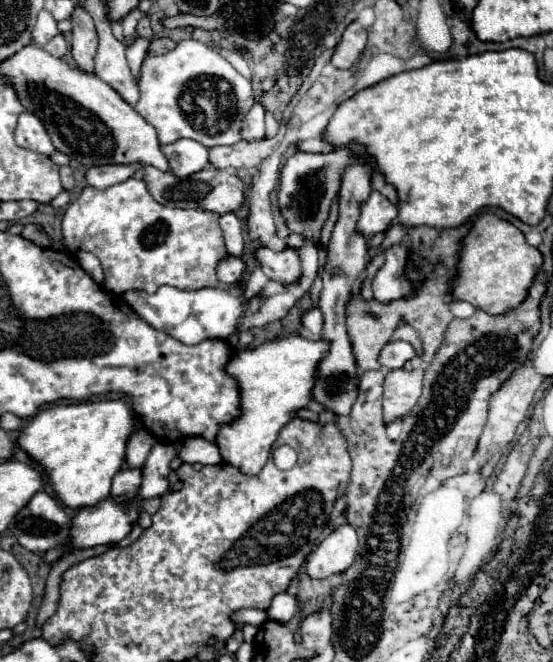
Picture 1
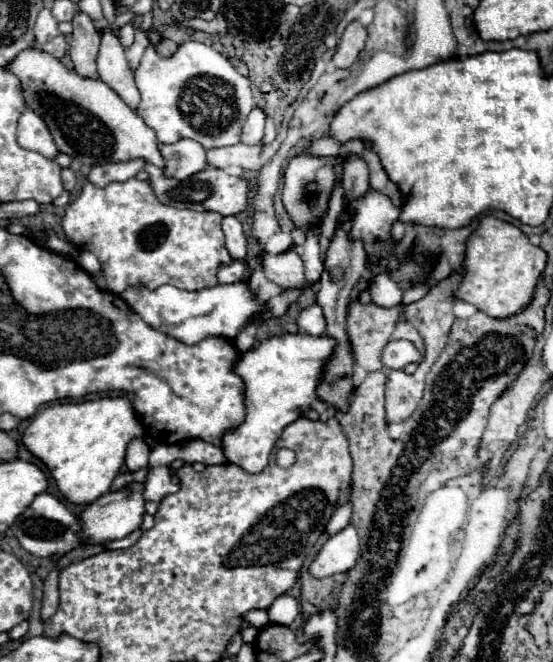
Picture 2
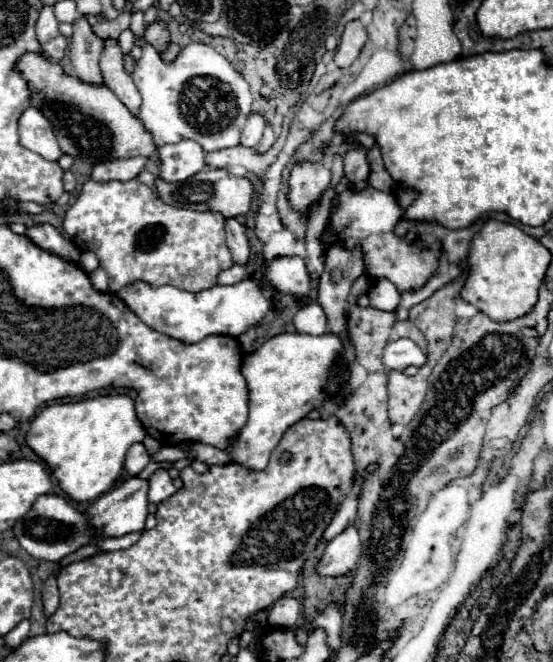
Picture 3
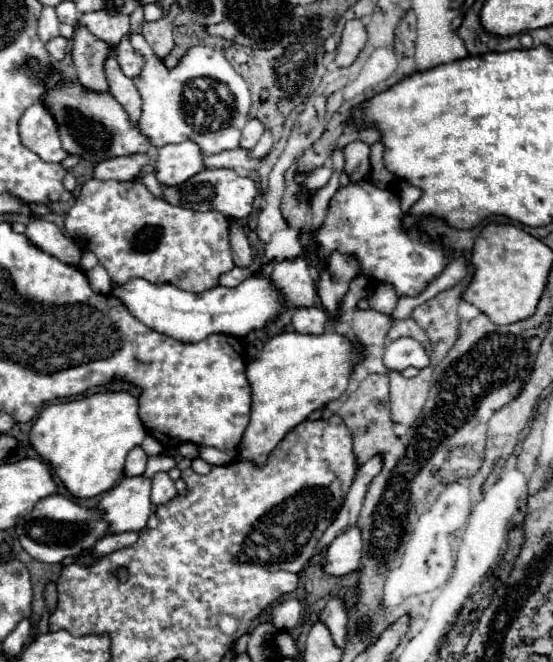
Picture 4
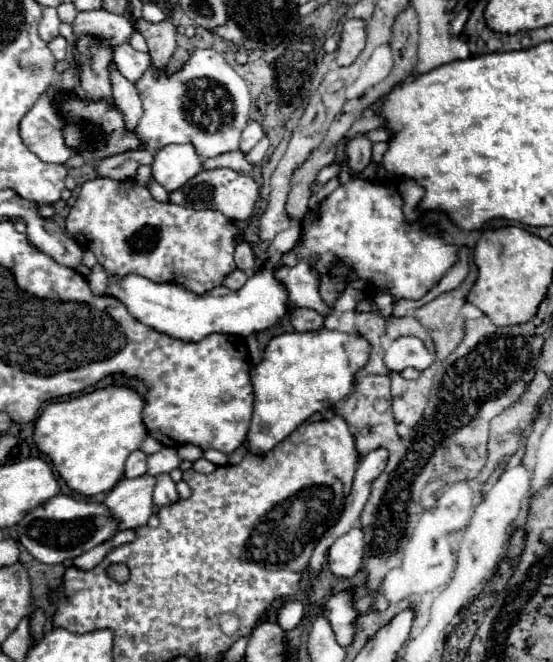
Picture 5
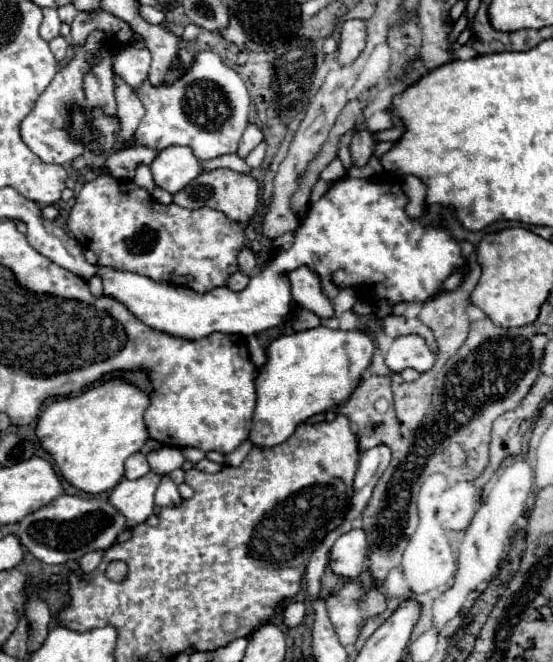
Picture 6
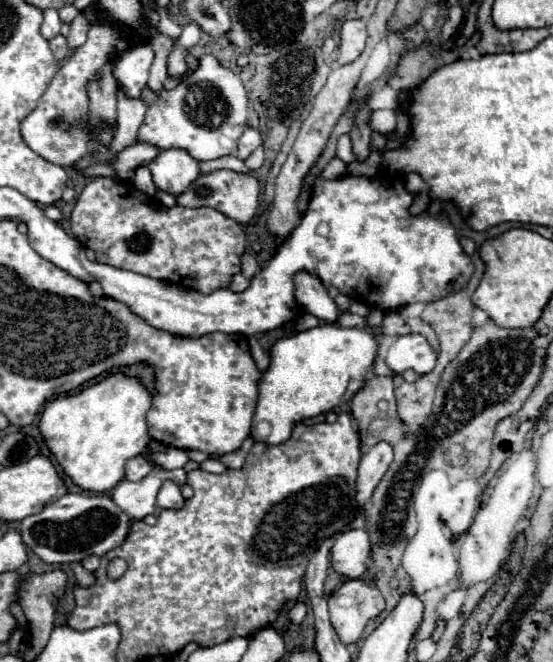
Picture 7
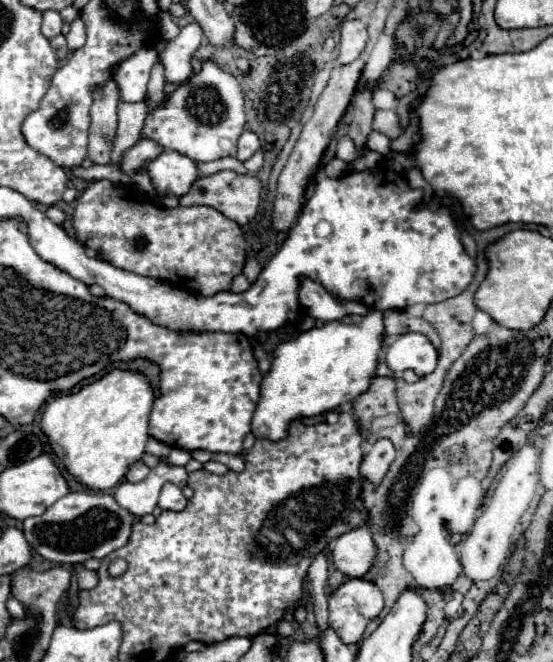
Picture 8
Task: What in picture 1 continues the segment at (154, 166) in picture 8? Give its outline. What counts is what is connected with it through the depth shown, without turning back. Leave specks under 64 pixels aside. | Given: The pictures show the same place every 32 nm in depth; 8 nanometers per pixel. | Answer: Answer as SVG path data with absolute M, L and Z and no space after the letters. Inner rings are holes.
M176 140L162 146L162 152L176 176L190 176L208 166L208 148L196 140Z

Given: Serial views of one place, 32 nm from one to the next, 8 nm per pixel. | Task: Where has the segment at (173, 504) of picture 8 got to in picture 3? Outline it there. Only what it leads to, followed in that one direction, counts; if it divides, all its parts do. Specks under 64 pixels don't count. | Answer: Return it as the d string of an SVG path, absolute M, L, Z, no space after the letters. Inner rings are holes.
M158 468L150 478L148 478L148 500L154 504L164 502L168 496L172 496L178 488L172 484L172 478L166 468Z

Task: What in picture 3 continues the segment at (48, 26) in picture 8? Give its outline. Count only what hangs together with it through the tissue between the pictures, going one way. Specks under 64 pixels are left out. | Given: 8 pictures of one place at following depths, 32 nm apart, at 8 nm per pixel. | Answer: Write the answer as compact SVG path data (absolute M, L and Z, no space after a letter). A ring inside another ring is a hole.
M44 6L38 16L38 22L36 22L36 36L38 36L40 44L46 44L48 40L56 38L58 34L60 34L60 30L58 30L58 20L54 18L54 12L50 6Z

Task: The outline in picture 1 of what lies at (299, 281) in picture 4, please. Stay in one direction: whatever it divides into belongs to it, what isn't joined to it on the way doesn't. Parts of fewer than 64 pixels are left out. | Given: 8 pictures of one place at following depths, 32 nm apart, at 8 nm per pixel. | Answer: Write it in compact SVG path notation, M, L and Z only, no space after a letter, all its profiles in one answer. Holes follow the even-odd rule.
M258 246L254 250L254 258L260 262L264 274L270 280L292 284L300 276L300 258L296 250L284 248L284 250L272 250L268 246Z

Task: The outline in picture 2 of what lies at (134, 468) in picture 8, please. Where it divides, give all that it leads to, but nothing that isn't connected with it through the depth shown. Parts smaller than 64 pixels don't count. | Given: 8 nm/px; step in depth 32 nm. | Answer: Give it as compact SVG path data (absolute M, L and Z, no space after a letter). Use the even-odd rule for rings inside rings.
M140 436L136 440L132 440L132 444L128 444L126 450L126 466L130 472L134 470L142 470L148 464L148 454L150 454L150 446L146 436Z

